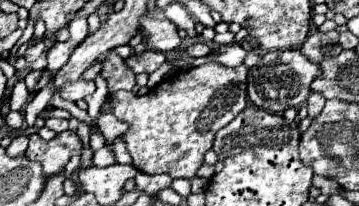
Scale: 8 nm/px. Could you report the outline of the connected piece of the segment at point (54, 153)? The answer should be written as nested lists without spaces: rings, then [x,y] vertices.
[[[65,130],[61,134],[57,134],[53,140],[43,140],[39,134],[31,134],[29,136],[29,148],[27,148],[27,156],[31,160],[41,162],[43,172],[49,176],[57,174],[59,170],[65,168],[65,164],[69,162],[71,156],[81,152],[81,140],[77,136],[77,132]]]

